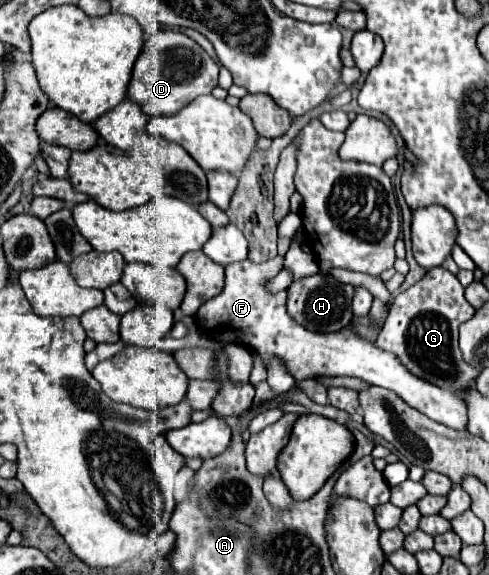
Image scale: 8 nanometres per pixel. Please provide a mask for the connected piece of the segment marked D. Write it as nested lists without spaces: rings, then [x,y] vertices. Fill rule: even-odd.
[[[160,29],[144,45],[140,57],[134,63],[132,79],[128,85],[128,99],[142,105],[144,113],[152,117],[174,115],[196,97],[210,93],[216,85],[218,85],[218,63],[214,63],[212,57],[184,33]]]

